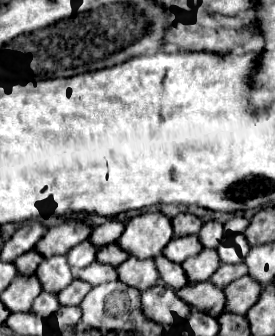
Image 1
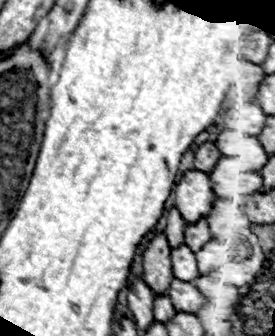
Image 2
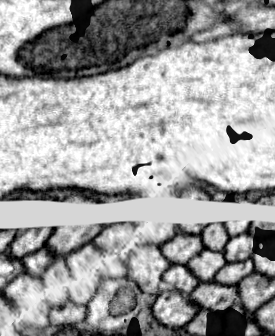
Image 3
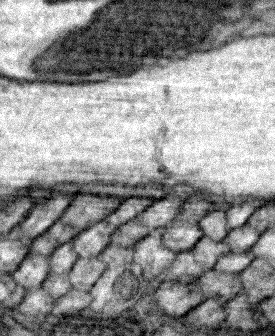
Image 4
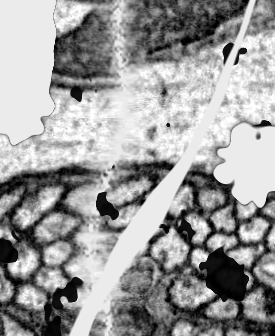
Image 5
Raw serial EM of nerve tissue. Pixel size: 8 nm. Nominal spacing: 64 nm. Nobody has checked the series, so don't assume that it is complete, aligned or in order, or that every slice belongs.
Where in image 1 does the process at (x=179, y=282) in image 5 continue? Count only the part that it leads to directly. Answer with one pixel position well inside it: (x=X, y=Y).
(x=160, y=303)

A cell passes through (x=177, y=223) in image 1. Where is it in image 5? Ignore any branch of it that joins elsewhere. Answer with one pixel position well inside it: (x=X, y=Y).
(x=210, y=198)

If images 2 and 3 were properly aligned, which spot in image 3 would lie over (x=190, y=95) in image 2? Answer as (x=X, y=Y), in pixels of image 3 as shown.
(x=234, y=163)

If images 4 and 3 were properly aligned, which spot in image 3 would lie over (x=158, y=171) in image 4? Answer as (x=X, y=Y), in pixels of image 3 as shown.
(x=156, y=164)

